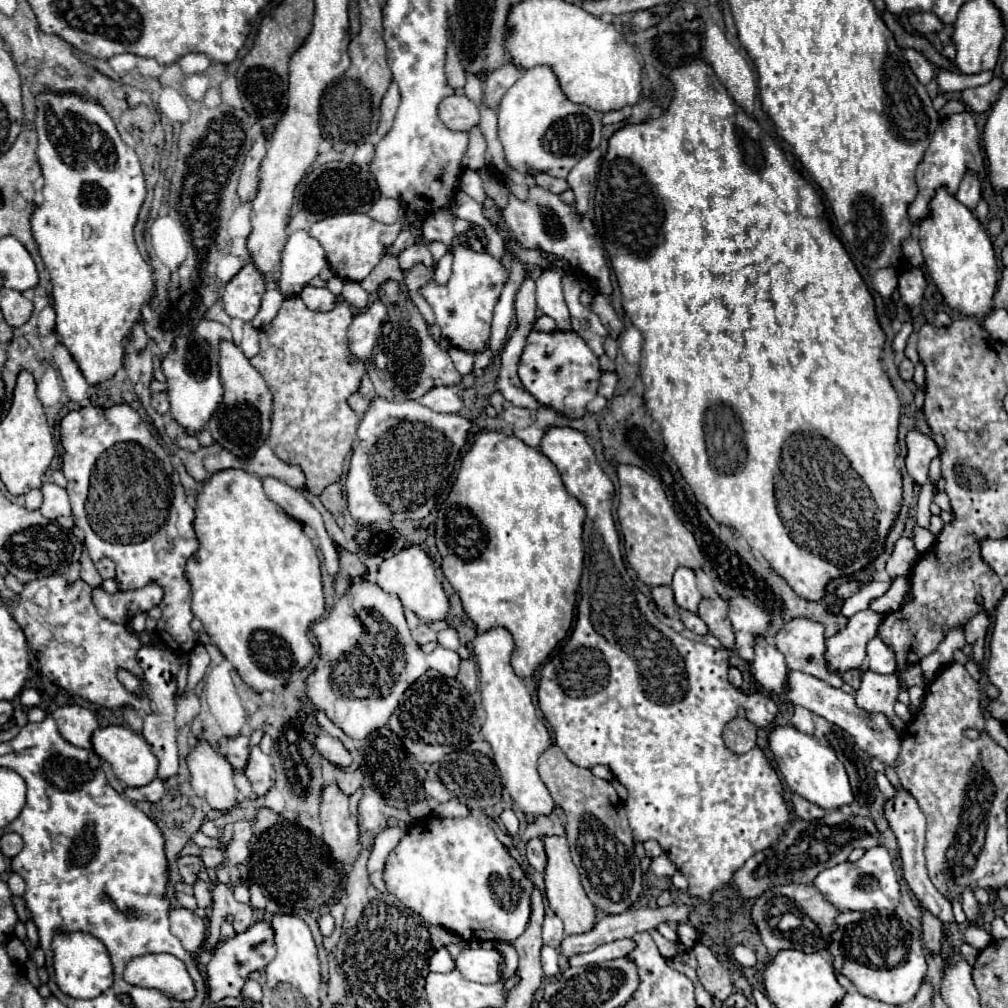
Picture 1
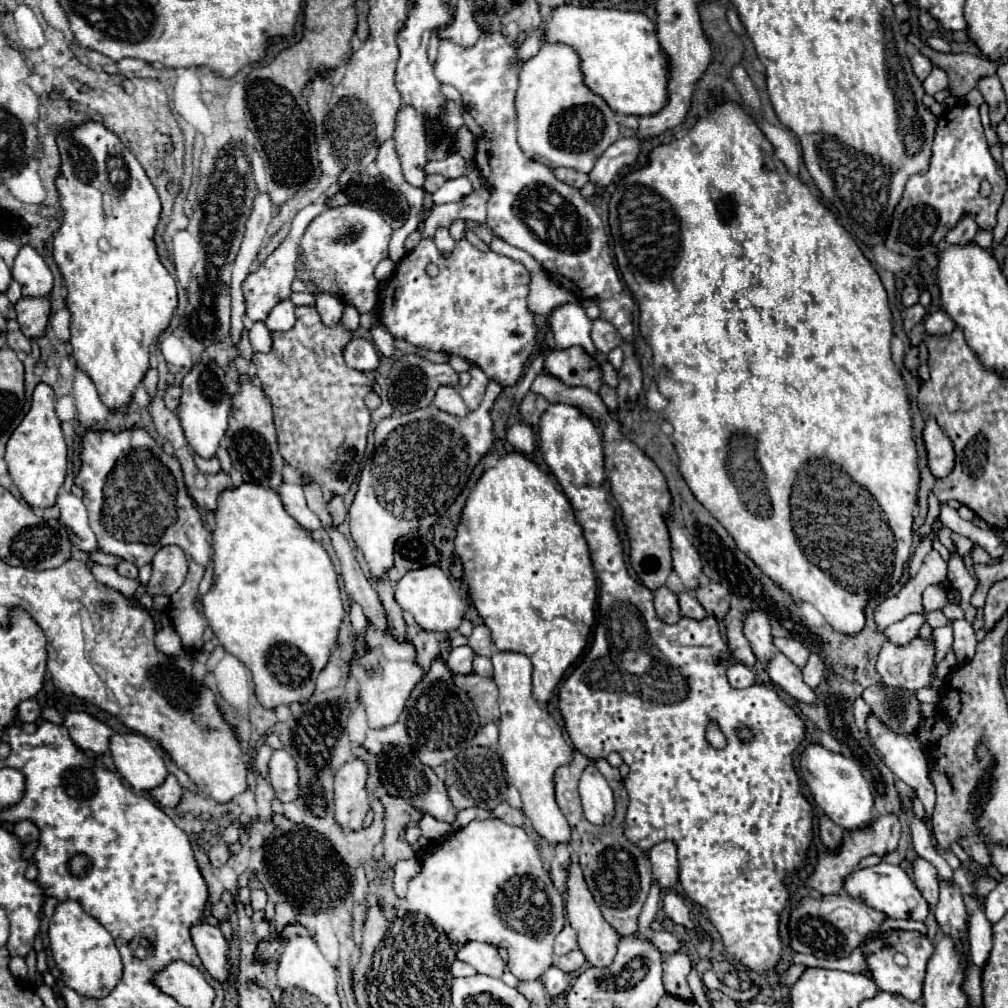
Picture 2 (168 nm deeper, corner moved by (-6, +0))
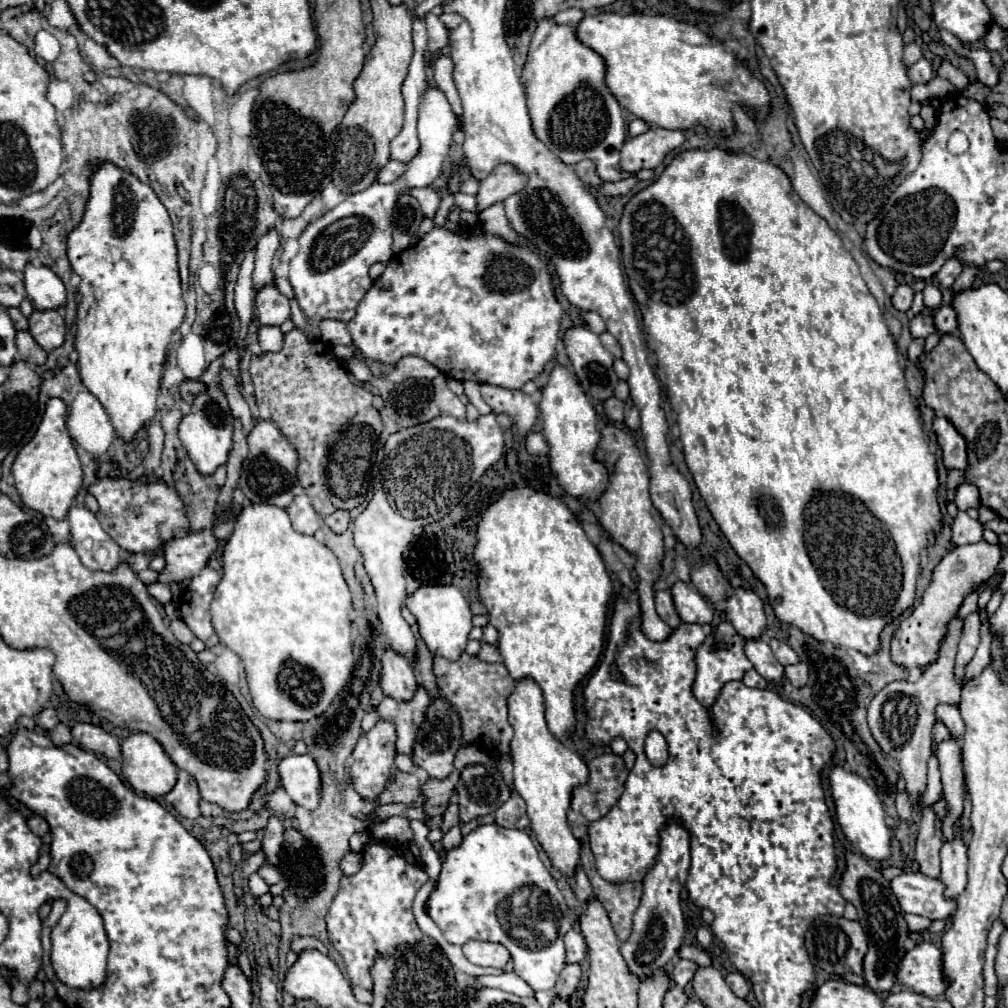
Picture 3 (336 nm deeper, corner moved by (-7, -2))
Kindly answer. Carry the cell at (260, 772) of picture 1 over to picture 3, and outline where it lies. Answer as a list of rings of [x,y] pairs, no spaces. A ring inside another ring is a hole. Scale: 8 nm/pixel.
[[[288,754],[278,762],[278,774],[280,786],[290,794],[294,804],[306,810],[316,808],[320,798],[320,772],[316,768],[316,762],[308,754]]]

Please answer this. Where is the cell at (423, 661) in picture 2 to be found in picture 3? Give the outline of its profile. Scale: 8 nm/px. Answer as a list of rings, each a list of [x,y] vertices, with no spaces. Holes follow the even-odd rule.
[[[416,686],[416,692],[410,700],[390,700],[384,698],[376,712],[368,712],[362,720],[362,730],[368,732],[372,724],[380,718],[386,722],[392,722],[396,726],[396,750],[404,754],[412,754],[412,740],[416,736],[416,728],[420,726],[420,720],[424,720],[424,708],[428,706],[430,692],[424,686]]]

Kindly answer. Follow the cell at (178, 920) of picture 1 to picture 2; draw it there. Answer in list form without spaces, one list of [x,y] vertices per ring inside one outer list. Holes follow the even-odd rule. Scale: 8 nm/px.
[[[203,922],[191,928],[191,938],[207,972],[225,986],[229,982],[231,962],[229,962],[229,944],[223,932],[217,926]]]

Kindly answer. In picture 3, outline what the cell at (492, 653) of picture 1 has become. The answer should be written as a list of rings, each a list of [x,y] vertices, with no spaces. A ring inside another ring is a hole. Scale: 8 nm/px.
[[[520,678],[508,696],[508,722],[514,728],[514,738],[510,742],[510,756],[514,764],[514,788],[526,800],[530,828],[536,840],[548,854],[552,866],[566,876],[574,874],[578,864],[578,840],[572,836],[566,810],[570,806],[572,788],[584,784],[588,778],[588,768],[584,760],[568,746],[564,746],[546,726],[544,720],[544,700],[542,690],[532,678]]]

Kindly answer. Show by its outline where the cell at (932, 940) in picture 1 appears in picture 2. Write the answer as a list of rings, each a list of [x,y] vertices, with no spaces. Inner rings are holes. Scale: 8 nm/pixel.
[[[917,856],[913,860],[913,880],[915,880],[917,888],[921,890],[921,894],[925,896],[925,900],[931,906],[935,906],[937,898],[939,898],[939,876],[937,876],[935,866]]]

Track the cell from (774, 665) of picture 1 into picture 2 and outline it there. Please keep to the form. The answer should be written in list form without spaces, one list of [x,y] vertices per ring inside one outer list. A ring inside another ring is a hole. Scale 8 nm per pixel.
[[[749,610],[745,614],[743,632],[759,662],[767,662],[775,654],[771,626],[769,626],[767,618],[763,618],[763,614],[759,614],[759,610]]]

